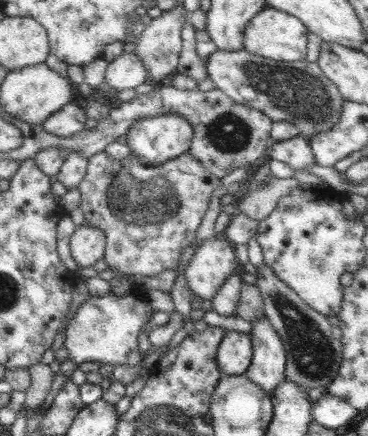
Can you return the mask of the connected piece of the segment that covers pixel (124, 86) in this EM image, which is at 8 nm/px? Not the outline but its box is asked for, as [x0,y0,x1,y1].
[105,52,148,95]

